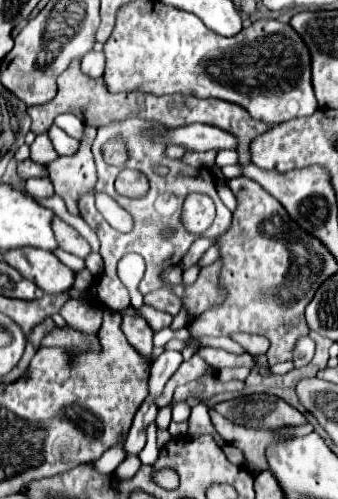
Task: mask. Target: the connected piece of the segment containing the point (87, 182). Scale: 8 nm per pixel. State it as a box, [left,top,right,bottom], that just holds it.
[45,138,97,216]

